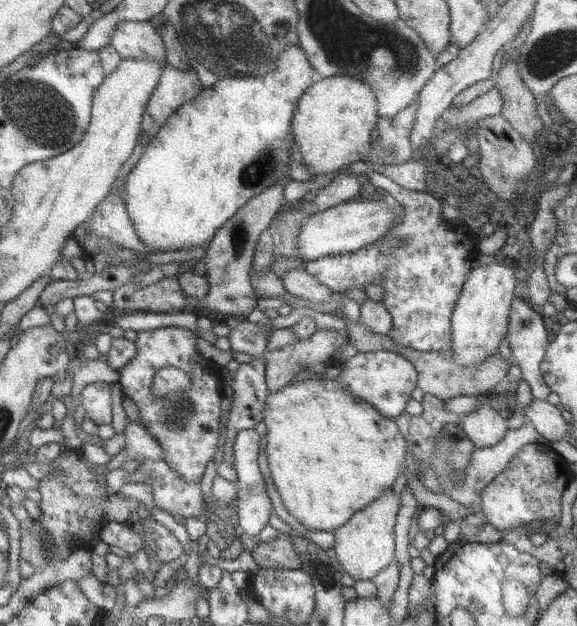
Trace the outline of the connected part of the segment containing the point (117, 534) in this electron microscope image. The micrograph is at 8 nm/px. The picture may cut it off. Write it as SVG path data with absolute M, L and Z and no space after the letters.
M103 521L99 528L99 540L108 547L117 547L126 554L135 554L141 551L142 543L139 534L131 530L129 525L116 521Z

